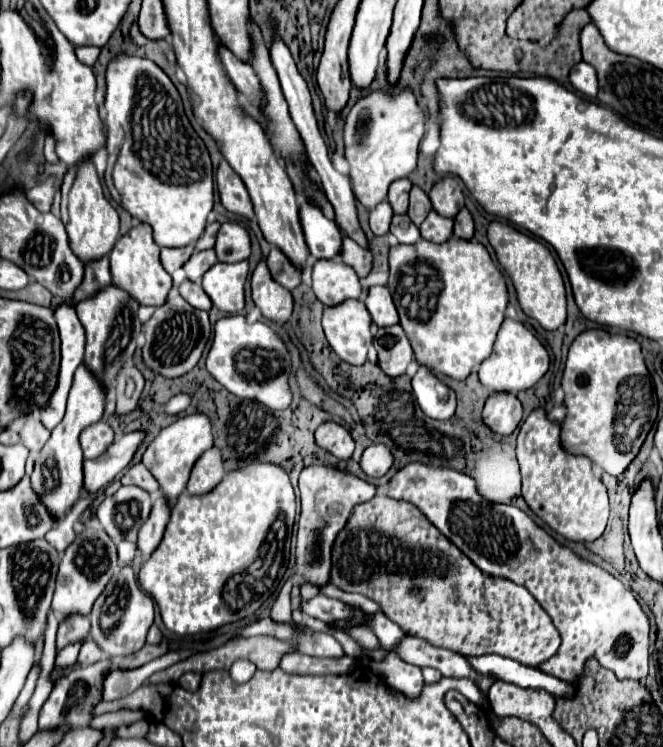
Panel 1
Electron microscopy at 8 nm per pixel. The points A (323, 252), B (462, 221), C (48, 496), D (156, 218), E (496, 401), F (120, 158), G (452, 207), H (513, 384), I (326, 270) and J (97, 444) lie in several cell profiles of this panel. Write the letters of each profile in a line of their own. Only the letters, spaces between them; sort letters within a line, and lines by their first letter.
A
B
C
D F
E
G
H
I
J

